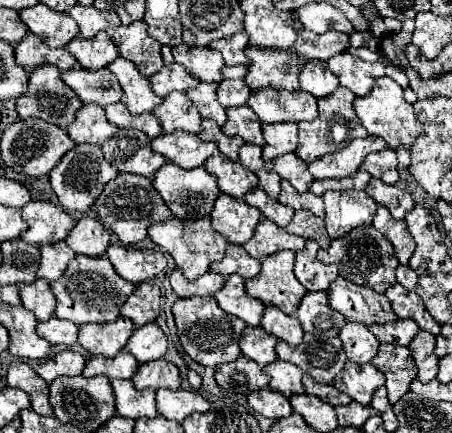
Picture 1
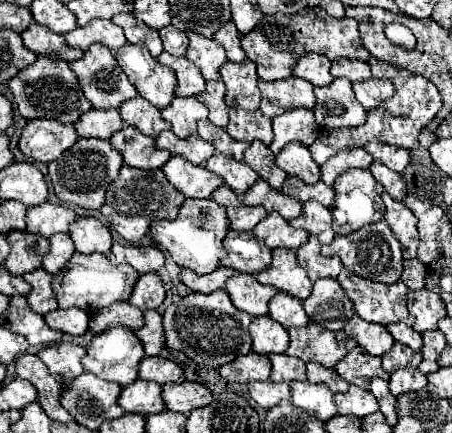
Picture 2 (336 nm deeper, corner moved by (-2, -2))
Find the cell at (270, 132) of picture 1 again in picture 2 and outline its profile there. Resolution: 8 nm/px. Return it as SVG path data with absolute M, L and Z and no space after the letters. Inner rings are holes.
M299 108L299 110L289 110L285 114L279 114L273 118L273 142L271 142L271 152L277 154L285 144L289 142L301 142L305 146L313 144L319 138L317 124L313 118L313 110Z

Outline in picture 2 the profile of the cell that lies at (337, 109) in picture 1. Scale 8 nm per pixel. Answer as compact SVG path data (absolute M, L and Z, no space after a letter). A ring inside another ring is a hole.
M335 78L329 86L315 88L315 96L315 120L327 130L341 126L361 126L367 118L367 112L355 100L351 82L347 78Z

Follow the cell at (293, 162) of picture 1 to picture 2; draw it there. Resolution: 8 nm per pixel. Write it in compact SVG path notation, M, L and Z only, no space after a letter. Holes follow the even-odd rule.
M287 144L287 148L277 154L275 162L287 174L301 178L305 184L315 184L319 180L319 166L311 158L309 148L303 148L303 144Z

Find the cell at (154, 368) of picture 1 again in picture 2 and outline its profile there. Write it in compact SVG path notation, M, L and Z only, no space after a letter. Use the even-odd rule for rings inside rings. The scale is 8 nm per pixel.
M153 356L153 358L143 358L139 362L139 378L143 380L153 380L157 384L181 384L185 380L185 374L179 364L173 360Z

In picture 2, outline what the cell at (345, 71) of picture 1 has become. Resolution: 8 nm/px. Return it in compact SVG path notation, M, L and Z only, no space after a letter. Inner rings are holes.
M339 58L333 62L331 66L331 76L345 76L351 82L361 82L361 80L369 80L371 78L371 68L367 62L363 60L351 60L351 58Z

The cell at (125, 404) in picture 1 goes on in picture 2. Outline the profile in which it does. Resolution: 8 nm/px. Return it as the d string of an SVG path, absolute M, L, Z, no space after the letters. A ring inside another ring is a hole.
M135 380L133 384L121 390L119 406L125 412L137 412L143 416L159 414L165 410L165 404L161 398L161 386L147 380Z

